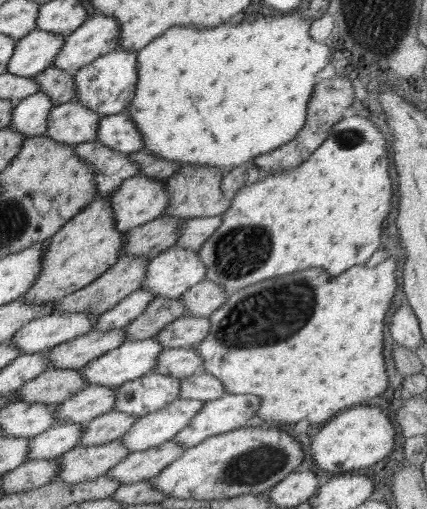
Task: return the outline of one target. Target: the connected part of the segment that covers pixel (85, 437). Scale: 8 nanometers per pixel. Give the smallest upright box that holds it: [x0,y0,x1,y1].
[78,409,138,445]

